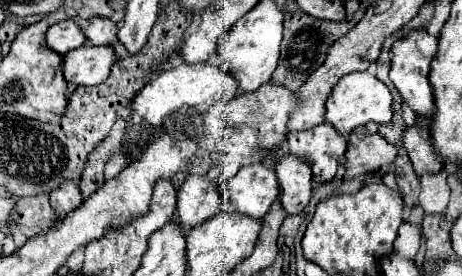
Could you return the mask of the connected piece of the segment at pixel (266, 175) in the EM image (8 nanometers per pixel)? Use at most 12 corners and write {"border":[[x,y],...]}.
{"border":[[263,164],[239,168],[225,190],[235,210],[263,218],[281,194]]}

